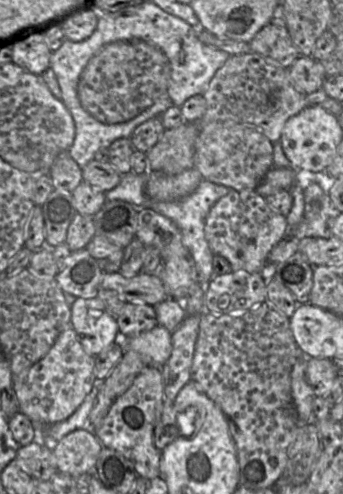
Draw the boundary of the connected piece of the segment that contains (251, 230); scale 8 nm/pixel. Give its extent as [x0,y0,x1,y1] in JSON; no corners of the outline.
[205,190,288,273]

